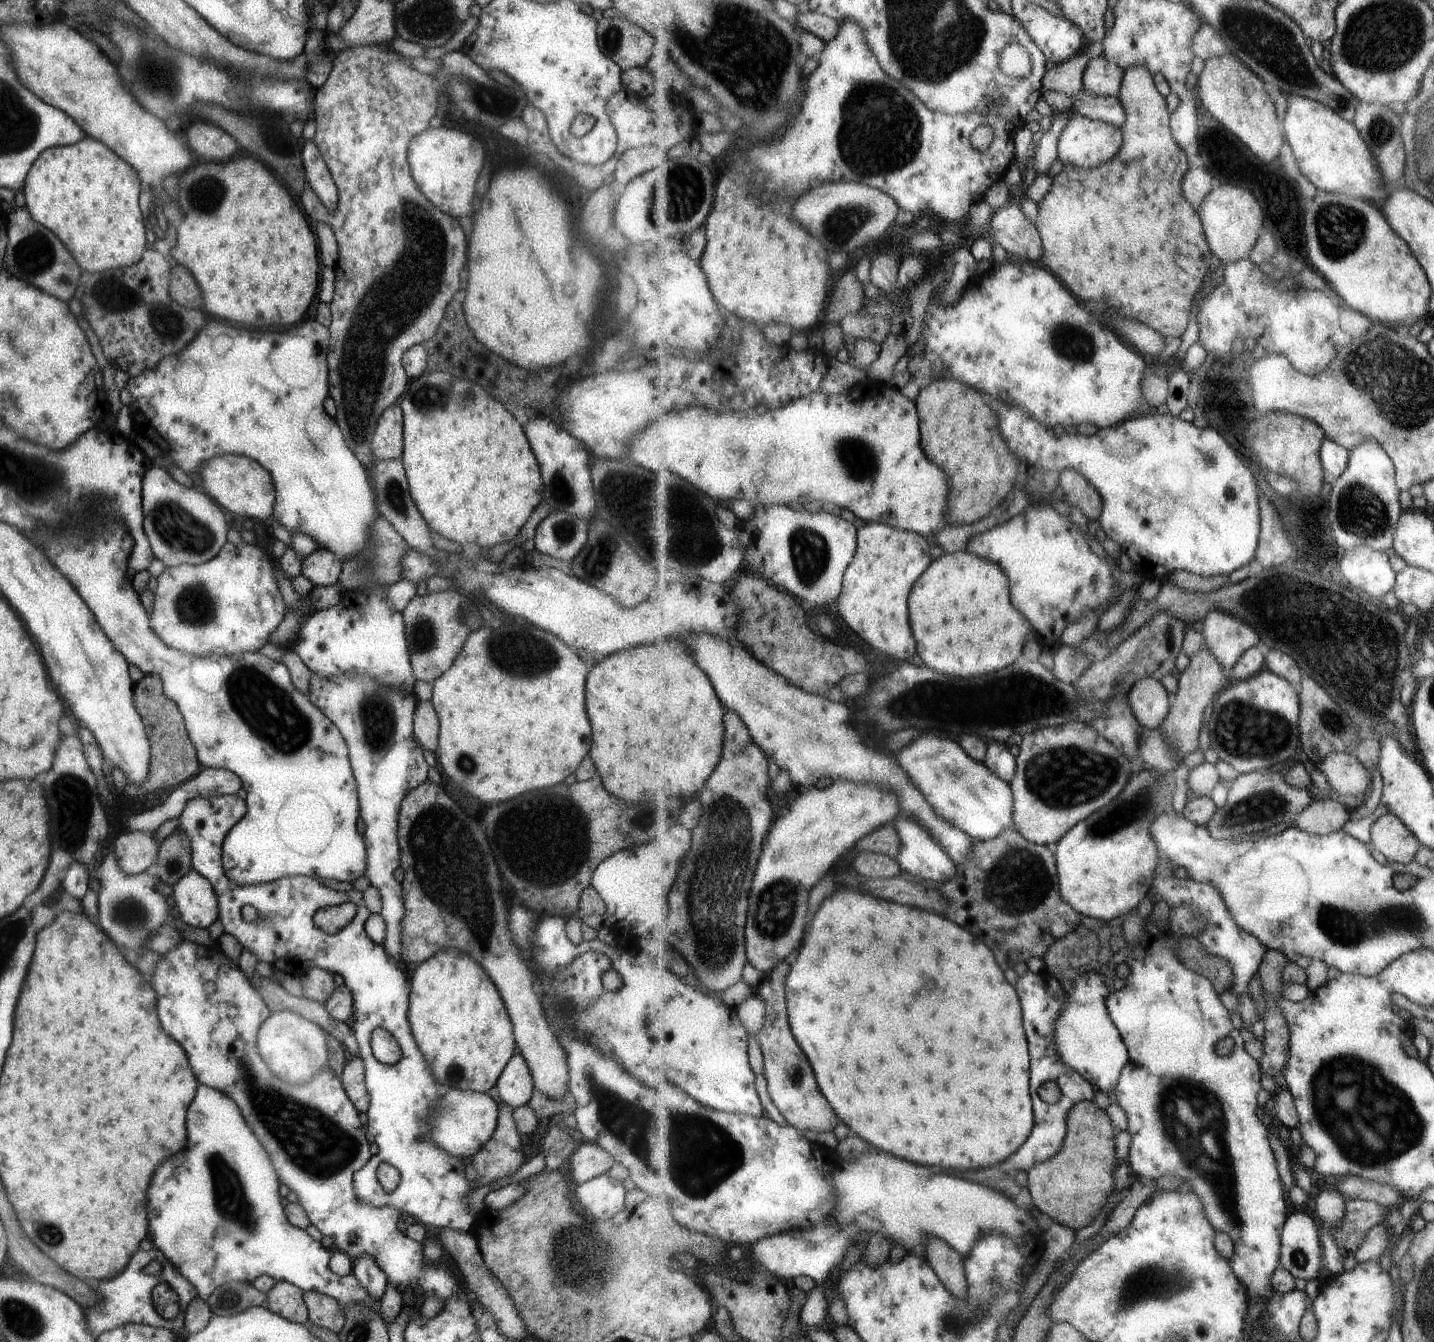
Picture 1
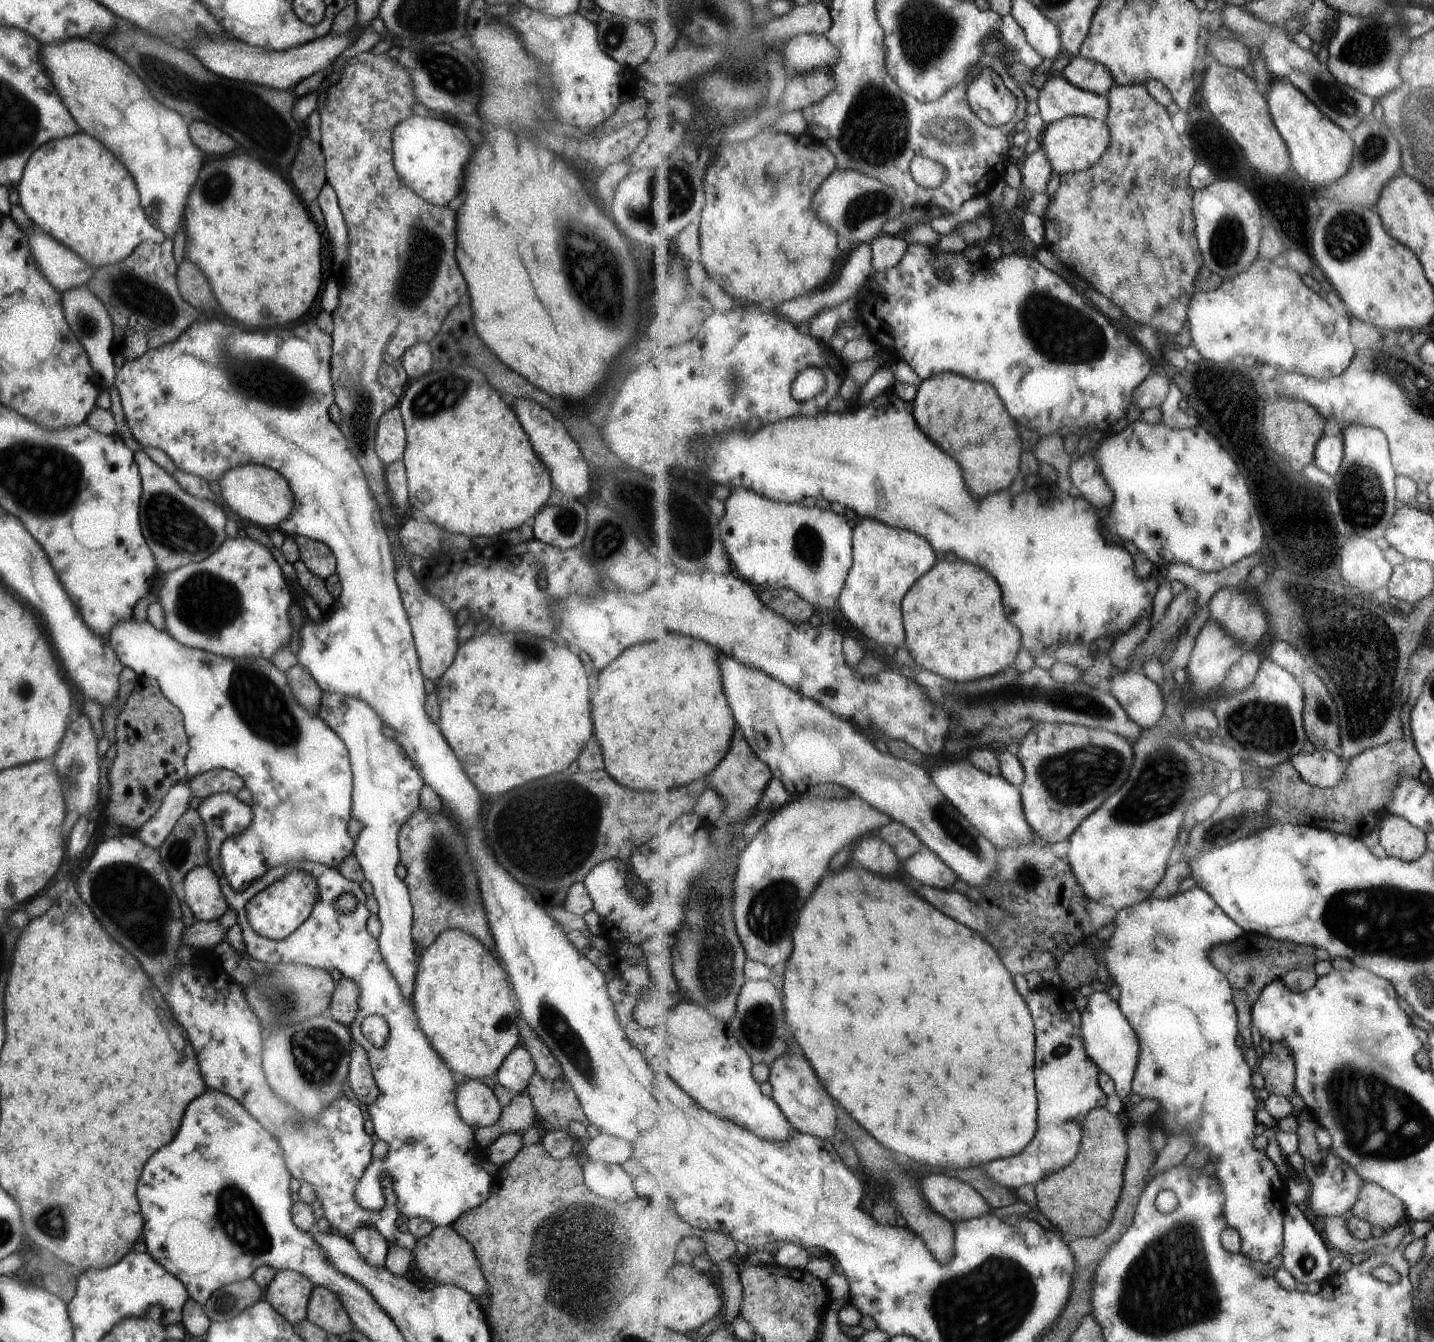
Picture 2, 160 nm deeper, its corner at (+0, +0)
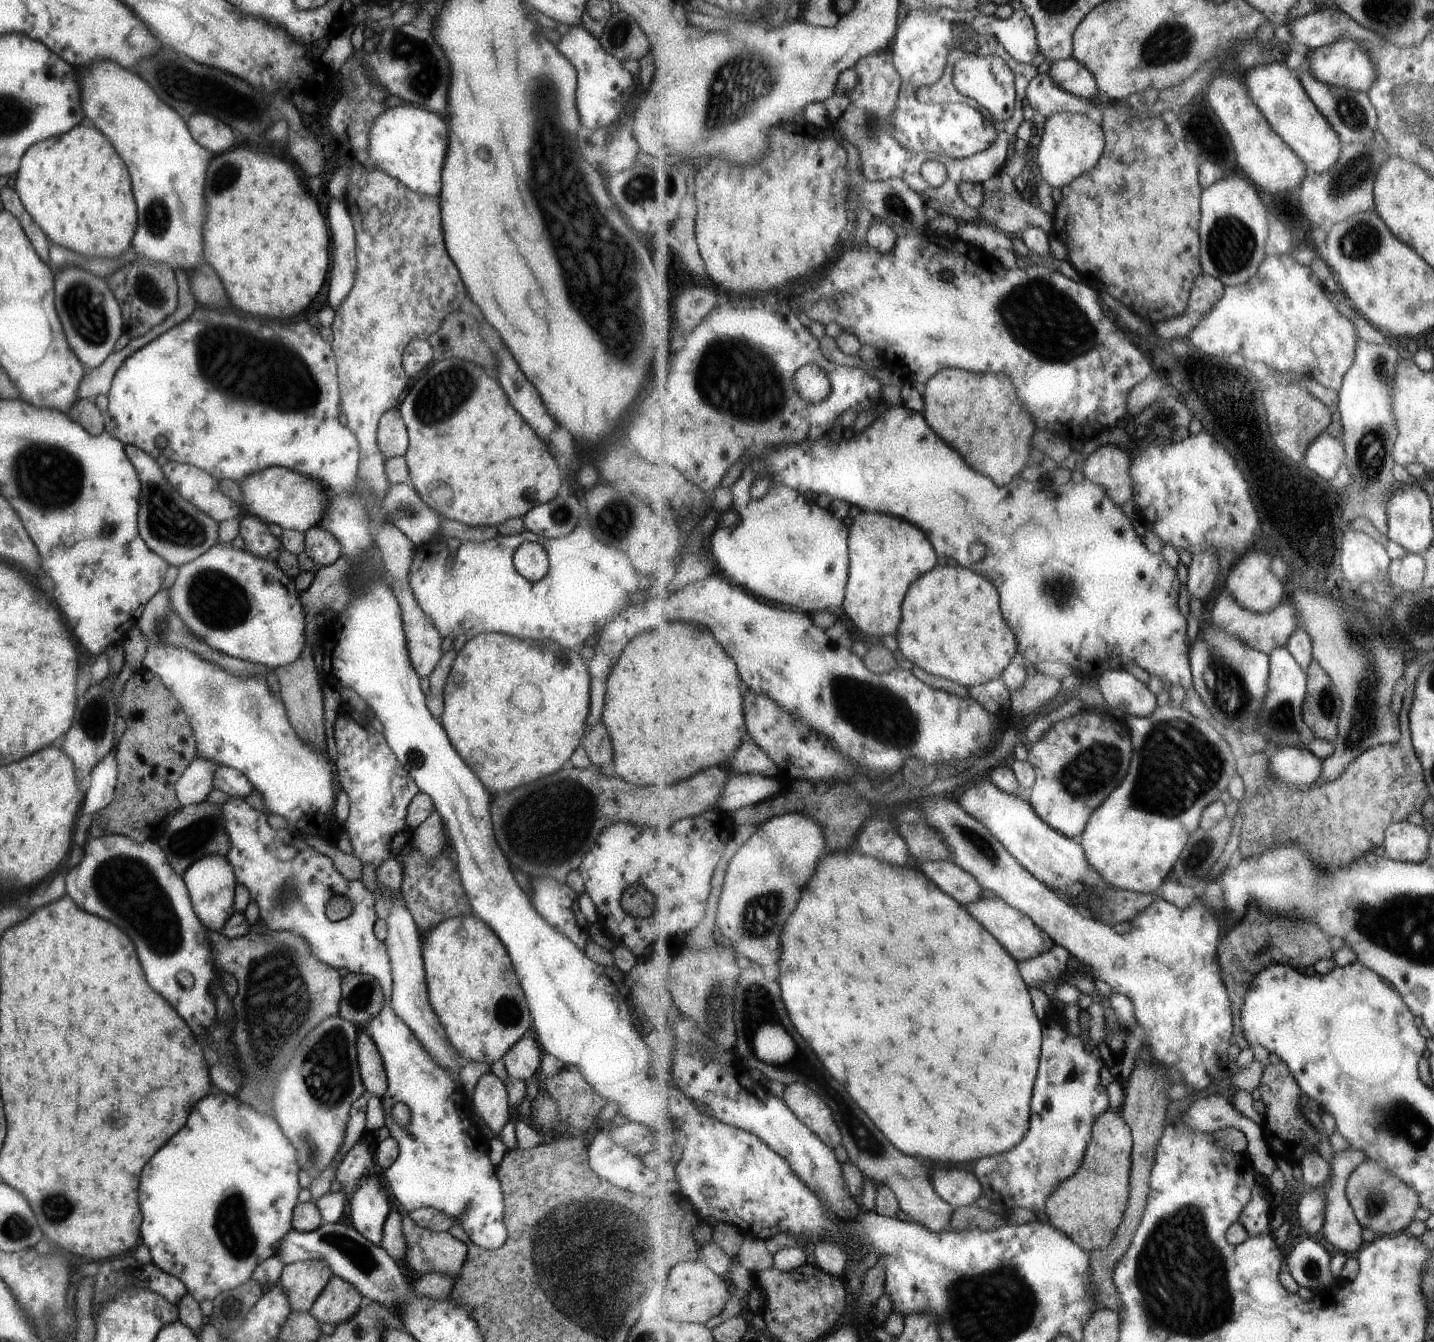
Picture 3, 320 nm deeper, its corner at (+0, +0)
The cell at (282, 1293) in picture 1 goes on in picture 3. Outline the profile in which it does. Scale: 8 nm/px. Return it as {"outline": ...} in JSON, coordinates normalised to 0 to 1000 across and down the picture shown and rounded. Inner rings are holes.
{"outline":[[[224,939],[203,940],[197,943],[193,957],[203,978],[214,978],[231,951]]]}

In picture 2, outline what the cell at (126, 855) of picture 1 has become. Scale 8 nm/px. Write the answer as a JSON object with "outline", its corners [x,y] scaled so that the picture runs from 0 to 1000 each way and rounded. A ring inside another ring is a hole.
{"outline":[[[132,580],[123,583],[113,595],[111,602],[94,619],[100,629],[109,633],[118,621],[126,606],[130,604],[134,590],[130,584]]]}

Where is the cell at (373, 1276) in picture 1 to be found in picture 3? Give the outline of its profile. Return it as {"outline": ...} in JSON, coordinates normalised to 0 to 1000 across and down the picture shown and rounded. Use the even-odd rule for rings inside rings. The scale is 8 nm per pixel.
{"outline":[[[255,876],[249,881],[243,893],[245,915],[256,925],[264,929],[266,915],[272,902],[270,899],[270,885],[264,876]]]}

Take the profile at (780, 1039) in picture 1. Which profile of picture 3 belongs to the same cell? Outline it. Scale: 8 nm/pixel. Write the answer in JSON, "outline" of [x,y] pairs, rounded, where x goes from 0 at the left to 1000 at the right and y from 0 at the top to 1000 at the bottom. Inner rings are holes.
{"outline":[[[559,807],[547,808],[547,821],[566,844],[579,856],[586,854],[586,844],[582,838],[579,824],[571,815]]]}

